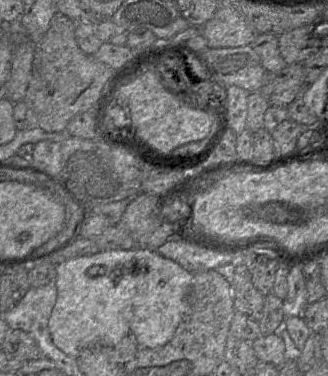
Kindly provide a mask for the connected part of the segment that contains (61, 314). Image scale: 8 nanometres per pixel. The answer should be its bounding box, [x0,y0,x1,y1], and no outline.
[48,248,193,358]

